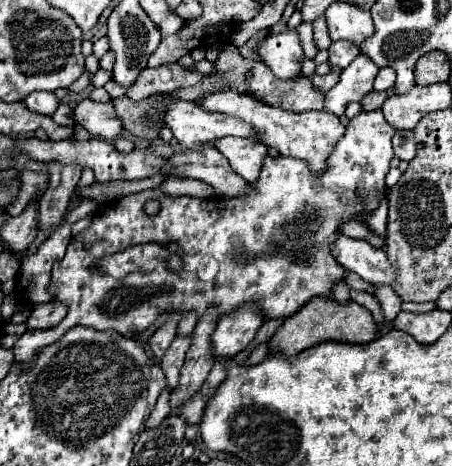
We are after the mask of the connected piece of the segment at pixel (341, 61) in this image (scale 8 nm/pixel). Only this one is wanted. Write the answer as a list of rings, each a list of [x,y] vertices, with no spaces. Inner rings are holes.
[[[334,41],[328,51],[330,51],[328,61],[338,69],[346,69],[360,55],[360,49],[350,41]]]

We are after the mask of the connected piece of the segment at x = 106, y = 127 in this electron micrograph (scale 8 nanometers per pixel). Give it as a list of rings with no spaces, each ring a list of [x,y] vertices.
[[[84,99],[76,105],[74,119],[92,137],[114,139],[122,133],[122,121],[118,119],[112,103],[96,103],[96,101]]]

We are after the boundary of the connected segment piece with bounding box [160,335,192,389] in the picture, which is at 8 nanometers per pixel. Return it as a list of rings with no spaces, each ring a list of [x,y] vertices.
[[[176,337],[170,345],[170,349],[164,353],[164,357],[160,359],[160,367],[166,375],[166,381],[170,385],[170,389],[174,385],[178,385],[178,373],[180,373],[180,367],[184,363],[184,357],[186,357],[186,351],[192,343],[192,337]]]

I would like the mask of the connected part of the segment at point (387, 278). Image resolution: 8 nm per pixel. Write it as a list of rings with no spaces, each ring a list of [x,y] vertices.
[[[340,235],[334,241],[332,253],[348,271],[354,271],[372,285],[392,285],[396,281],[398,267],[390,263],[384,249],[374,249],[364,241]]]

